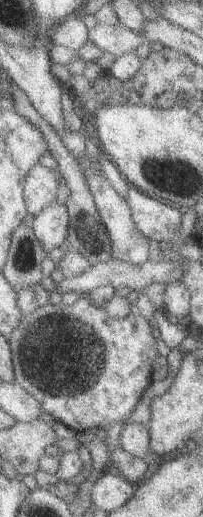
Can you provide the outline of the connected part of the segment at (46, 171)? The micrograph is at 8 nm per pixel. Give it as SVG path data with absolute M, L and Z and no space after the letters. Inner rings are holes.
M40 163L35 164L23 180L26 212L37 216L43 208L55 202L60 183L59 173L56 170L44 167Z

